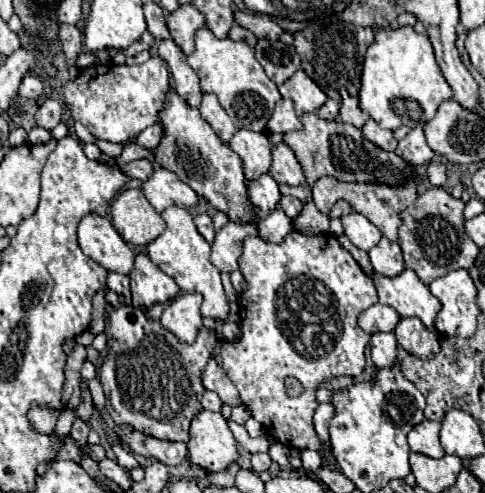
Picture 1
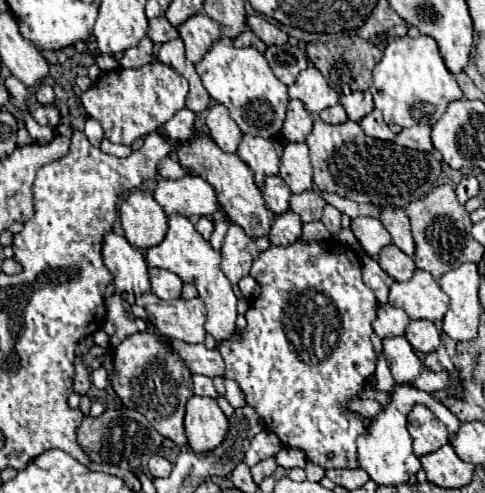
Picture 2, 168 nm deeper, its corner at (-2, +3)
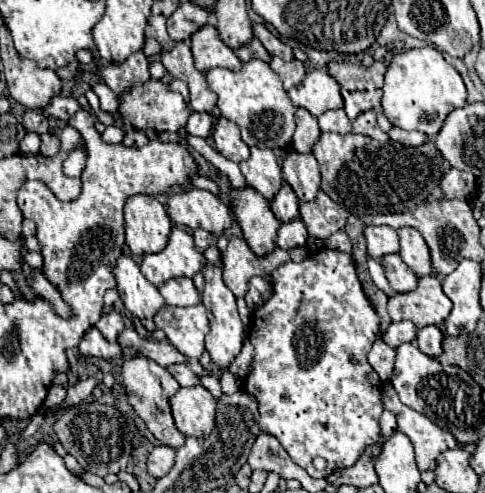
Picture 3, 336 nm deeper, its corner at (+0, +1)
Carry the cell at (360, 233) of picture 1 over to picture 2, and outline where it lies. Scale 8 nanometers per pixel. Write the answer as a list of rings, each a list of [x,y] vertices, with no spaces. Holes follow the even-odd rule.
[[[374,217],[352,219],[352,231],[370,257],[376,257],[386,245],[392,243],[392,237],[386,231],[386,227],[382,225],[382,221],[374,219]]]

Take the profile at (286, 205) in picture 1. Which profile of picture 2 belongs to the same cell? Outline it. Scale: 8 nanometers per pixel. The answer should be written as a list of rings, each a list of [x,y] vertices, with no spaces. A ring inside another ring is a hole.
[[[308,189],[308,191],[300,193],[300,195],[292,195],[292,201],[290,201],[290,209],[294,213],[298,213],[304,223],[320,221],[322,211],[324,211],[326,205],[328,203],[324,201],[322,191],[318,191],[318,189]]]

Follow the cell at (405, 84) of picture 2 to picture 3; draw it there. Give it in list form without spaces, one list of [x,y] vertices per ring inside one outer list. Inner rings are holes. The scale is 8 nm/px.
[[[430,45],[396,53],[386,69],[382,93],[382,111],[394,127],[402,127],[406,131],[418,129],[428,137],[436,137],[446,115],[466,103],[466,87],[462,77]]]

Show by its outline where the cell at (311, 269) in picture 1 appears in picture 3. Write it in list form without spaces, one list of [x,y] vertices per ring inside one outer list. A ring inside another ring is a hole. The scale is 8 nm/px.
[[[322,247],[320,251],[316,251],[314,255],[306,257],[304,261],[296,263],[296,261],[286,261],[282,263],[278,269],[274,269],[272,273],[266,275],[268,281],[272,283],[274,287],[274,295],[254,311],[254,323],[252,323],[252,331],[250,331],[250,343],[254,345],[254,363],[252,363],[252,369],[248,371],[248,375],[244,377],[244,391],[254,395],[258,405],[260,405],[260,431],[264,433],[270,433],[274,435],[280,445],[286,449],[286,453],[292,457],[294,463],[298,463],[302,469],[308,471],[308,475],[312,477],[328,477],[332,471],[336,469],[342,469],[342,467],[352,467],[358,457],[362,455],[362,451],[372,445],[372,443],[380,443],[382,435],[380,435],[380,415],[382,415],[382,401],[380,401],[380,391],[382,391],[382,381],[378,379],[376,371],[370,367],[370,363],[366,361],[366,355],[374,343],[374,337],[376,337],[376,331],[378,331],[378,325],[380,325],[380,319],[372,307],[372,303],[368,301],[364,289],[362,289],[362,283],[356,275],[356,267],[352,263],[352,257],[342,253],[342,251],[332,251],[332,249],[326,249]],[[314,457],[324,457],[328,461],[326,469],[324,471],[316,471],[312,467],[312,459]]]

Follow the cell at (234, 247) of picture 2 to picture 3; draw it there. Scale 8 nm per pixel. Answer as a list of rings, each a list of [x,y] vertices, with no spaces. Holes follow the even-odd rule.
[[[232,237],[228,247],[222,251],[222,265],[224,265],[224,283],[236,295],[244,297],[248,291],[248,279],[254,275],[266,275],[274,271],[284,261],[302,261],[308,255],[306,247],[296,247],[292,251],[284,251],[276,247],[272,253],[264,257],[254,255],[248,243],[242,237]]]

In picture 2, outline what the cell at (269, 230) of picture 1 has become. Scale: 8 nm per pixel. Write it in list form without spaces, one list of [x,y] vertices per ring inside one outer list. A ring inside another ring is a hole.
[[[288,211],[276,217],[268,239],[272,241],[272,245],[292,245],[300,235],[302,235],[300,217],[294,211]]]

